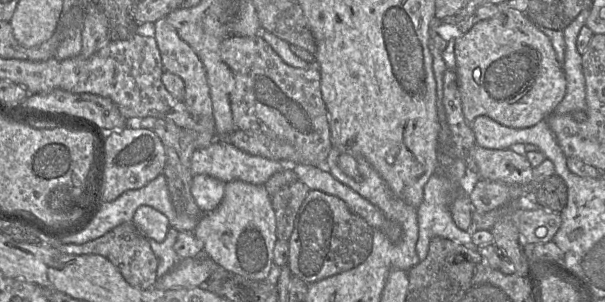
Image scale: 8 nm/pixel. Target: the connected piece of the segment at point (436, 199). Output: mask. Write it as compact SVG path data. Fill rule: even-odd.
M457 159L432 175L424 188L424 198L417 209L419 237L416 244L416 252L421 261L428 255L430 241L435 237L443 237L457 244L461 244L469 250L478 252L478 246L473 243L472 236L459 229L451 214L451 205L461 193L461 180L466 174L467 163L464 159Z

